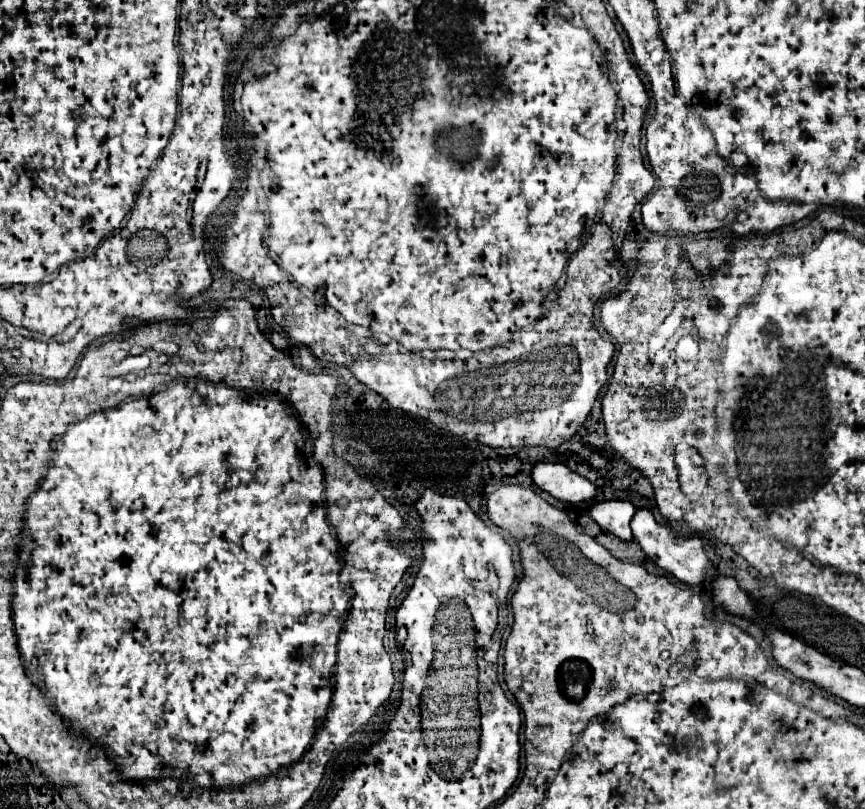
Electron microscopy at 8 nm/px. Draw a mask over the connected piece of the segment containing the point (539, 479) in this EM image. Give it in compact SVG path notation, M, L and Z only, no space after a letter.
M536 464L532 470L534 484L562 502L586 502L596 498L598 488L584 476L572 472L564 464Z

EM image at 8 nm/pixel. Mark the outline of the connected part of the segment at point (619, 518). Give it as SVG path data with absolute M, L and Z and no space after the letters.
M600 502L590 508L590 516L594 518L596 524L600 524L604 530L616 534L624 542L632 542L632 530L630 530L630 520L636 514L636 506L630 502Z

